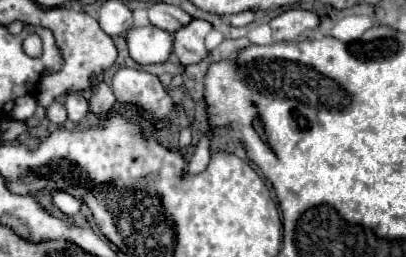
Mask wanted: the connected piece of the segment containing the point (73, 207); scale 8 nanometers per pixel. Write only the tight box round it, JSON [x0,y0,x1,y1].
[53,192,81,216]

